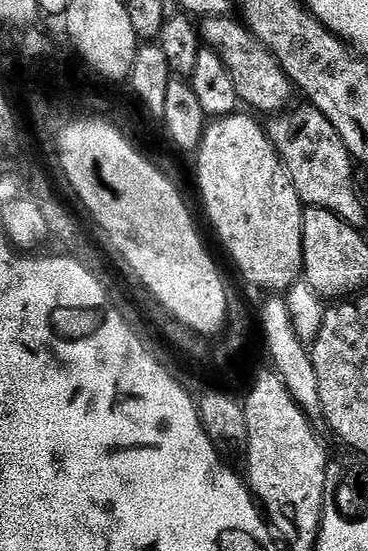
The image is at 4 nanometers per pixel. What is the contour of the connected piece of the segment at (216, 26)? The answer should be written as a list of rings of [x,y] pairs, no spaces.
[[[225,16],[203,19],[198,26],[203,45],[220,57],[222,64],[228,69],[228,75],[234,80],[234,88],[243,105],[253,106],[248,108],[253,111],[261,110],[262,113],[268,114],[267,116],[276,116],[287,111],[293,105],[292,81],[286,76],[275,56],[250,33],[243,21],[233,18]]]

